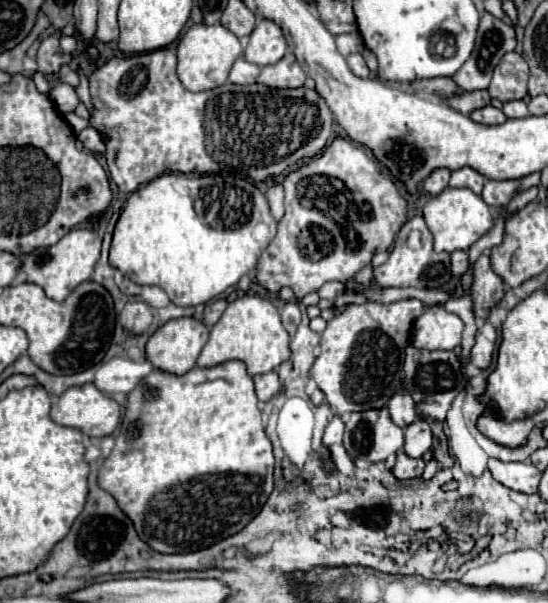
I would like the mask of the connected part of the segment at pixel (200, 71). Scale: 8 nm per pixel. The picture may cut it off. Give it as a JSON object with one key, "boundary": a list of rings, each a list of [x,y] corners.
{"boundary":[[[199,23],[199,25],[193,25],[181,37],[181,41],[177,45],[177,57],[179,57],[177,75],[179,75],[181,83],[183,83],[183,87],[189,89],[189,91],[215,89],[215,87],[221,87],[227,81],[231,65],[241,55],[243,55],[243,47],[241,47],[237,35],[233,35],[221,23],[215,23],[215,25]]]}

